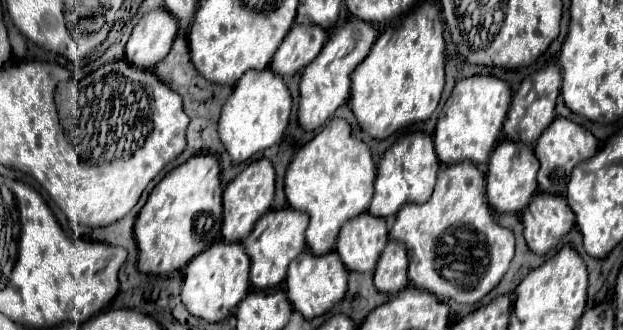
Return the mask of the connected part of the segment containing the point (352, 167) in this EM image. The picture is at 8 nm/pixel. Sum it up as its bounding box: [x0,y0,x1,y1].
[284,118,376,256]

